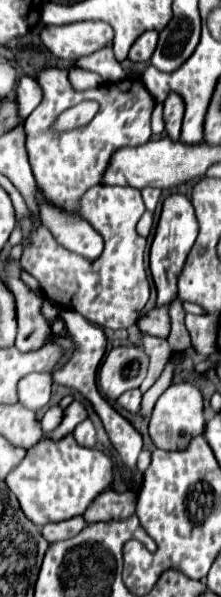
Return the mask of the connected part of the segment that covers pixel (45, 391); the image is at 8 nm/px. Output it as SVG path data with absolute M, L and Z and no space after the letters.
M29 374L25 376L17 390L19 390L19 404L25 406L27 410L41 410L49 402L51 394L51 374Z

